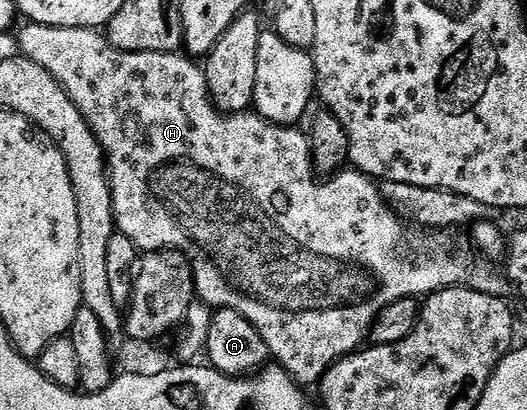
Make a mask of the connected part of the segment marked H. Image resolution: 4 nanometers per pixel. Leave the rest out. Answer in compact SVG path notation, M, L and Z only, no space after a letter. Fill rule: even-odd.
M28 22L21 28L19 53L23 55L23 57L30 59L34 64L38 64L44 68L46 72L50 72L50 76L54 76L54 80L58 80L58 84L67 92L72 103L78 108L78 112L82 112L82 116L86 119L86 121L88 121L92 131L95 132L96 139L98 139L100 147L104 150L106 165L110 171L110 181L112 183L112 207L114 208L114 216L116 217L117 231L127 236L127 238L136 246L137 251L140 252L179 252L185 256L192 256L192 253L197 250L197 252L205 258L204 266L202 263L198 262L198 260L192 262L192 272L196 280L196 292L199 301L204 301L206 305L212 306L211 308L233 310L242 316L246 316L246 320L250 320L250 324L254 324L254 328L258 332L258 336L266 344L269 355L275 359L278 365L282 367L282 369L285 370L295 382L299 382L301 387L315 387L317 383L319 383L321 376L323 376L324 373L328 371L328 369L330 369L336 361L338 361L338 359L345 358L348 354L354 354L357 350L361 349L361 347L365 345L366 339L369 337L372 324L380 315L382 308L386 308L390 304L394 304L394 300L398 300L399 298L420 298L421 296L434 294L438 290L447 290L450 286L466 286L469 290L486 292L495 298L504 298L505 295L509 293L510 287L507 277L505 277L501 271L499 274L499 272L492 267L495 265L493 265L491 261L488 261L482 256L477 256L471 249L469 249L470 251L459 250L459 248L456 247L455 240L451 238L453 236L451 233L429 232L423 228L413 228L411 225L406 224L404 219L398 217L397 214L392 211L391 206L389 206L388 203L380 197L380 186L377 185L373 179L369 178L367 174L362 174L355 168L345 168L341 170L338 175L340 186L323 186L323 184L320 183L323 181L321 181L318 177L315 166L312 165L312 148L303 129L300 131L300 128L279 126L273 122L267 122L265 118L260 117L260 115L255 112L245 112L242 114L220 113L217 106L212 103L212 97L208 91L206 76L204 75L203 69L201 69L199 65L195 66L195 64L192 63L195 61L193 61L191 57L185 56L183 53L177 52L175 54L163 54L162 52L126 52L125 50L114 48L114 44L110 44L107 37L105 37L99 29L58 28L57 26L43 26L37 22Z

